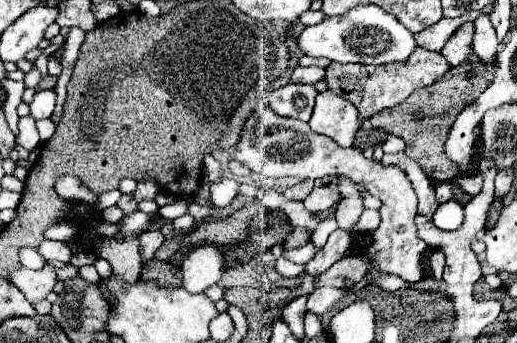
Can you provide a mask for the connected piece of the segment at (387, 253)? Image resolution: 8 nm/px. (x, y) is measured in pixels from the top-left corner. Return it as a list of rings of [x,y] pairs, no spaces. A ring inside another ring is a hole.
[[[262,97],[256,101],[254,113],[248,117],[248,121],[240,131],[240,141],[232,153],[232,159],[248,167],[258,177],[266,177],[266,179],[296,177],[304,181],[304,179],[346,175],[354,183],[364,183],[368,191],[382,201],[382,207],[380,207],[382,223],[372,233],[372,245],[364,251],[364,255],[370,261],[370,267],[390,275],[398,275],[406,283],[416,283],[424,277],[422,253],[428,249],[428,245],[416,233],[414,217],[416,217],[418,199],[408,175],[400,167],[382,167],[378,161],[366,159],[360,149],[354,149],[354,147],[342,149],[330,137],[314,133],[308,123],[298,119],[286,119],[274,113],[268,105],[268,97]]]

